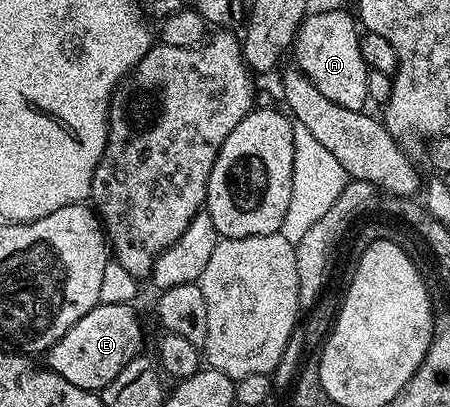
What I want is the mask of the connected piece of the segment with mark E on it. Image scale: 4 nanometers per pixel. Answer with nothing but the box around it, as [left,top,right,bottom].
[49,304,143,391]

